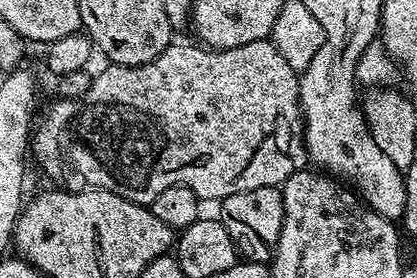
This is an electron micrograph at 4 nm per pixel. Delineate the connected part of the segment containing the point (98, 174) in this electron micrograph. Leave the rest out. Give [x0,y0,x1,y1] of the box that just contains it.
[30,40,306,206]

